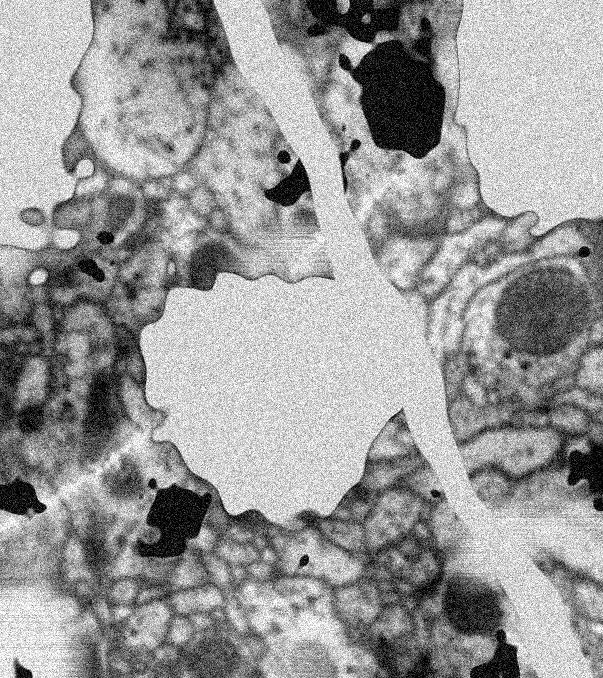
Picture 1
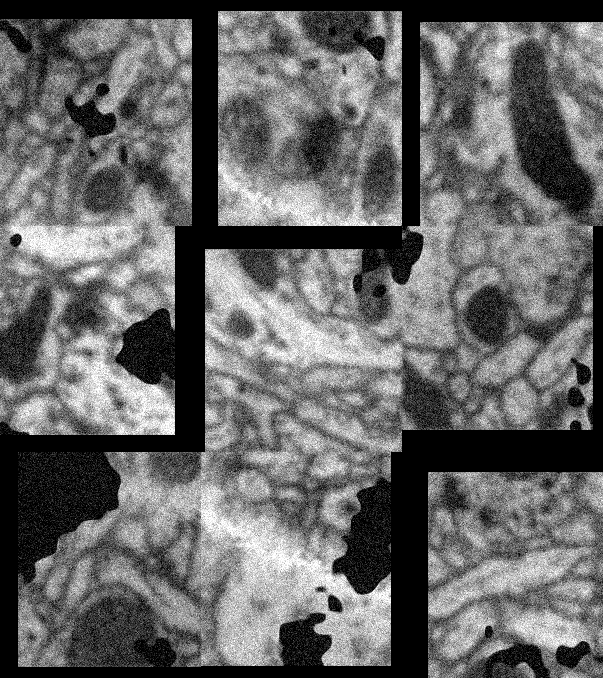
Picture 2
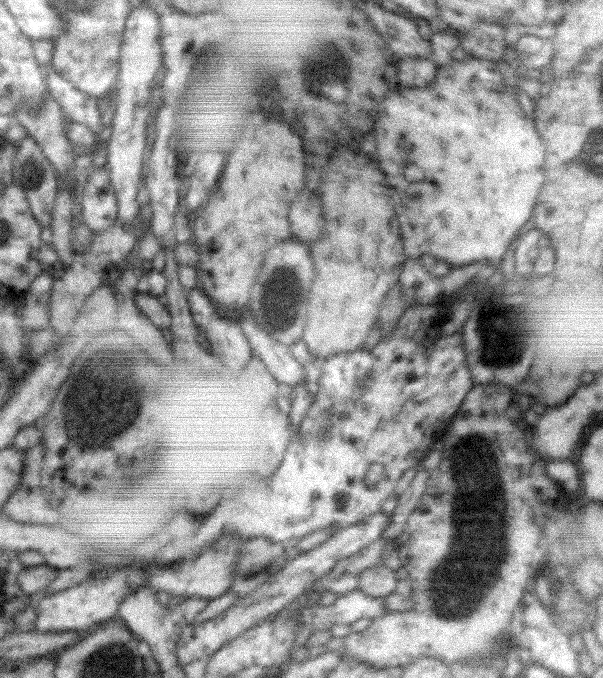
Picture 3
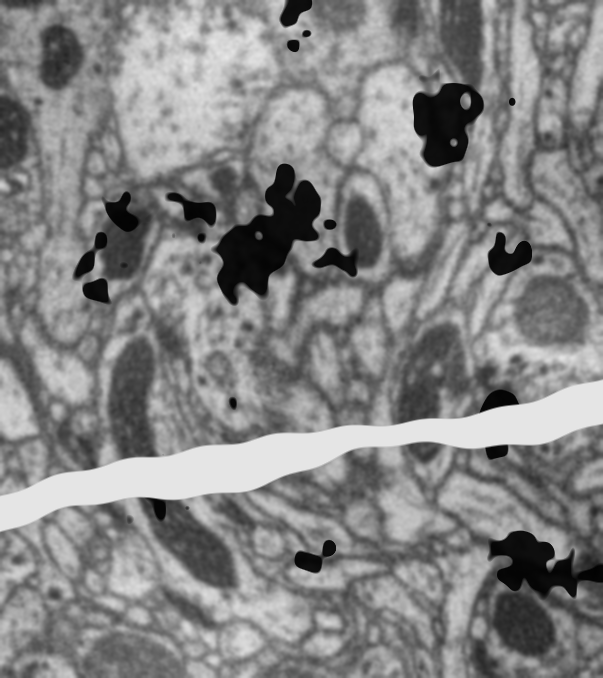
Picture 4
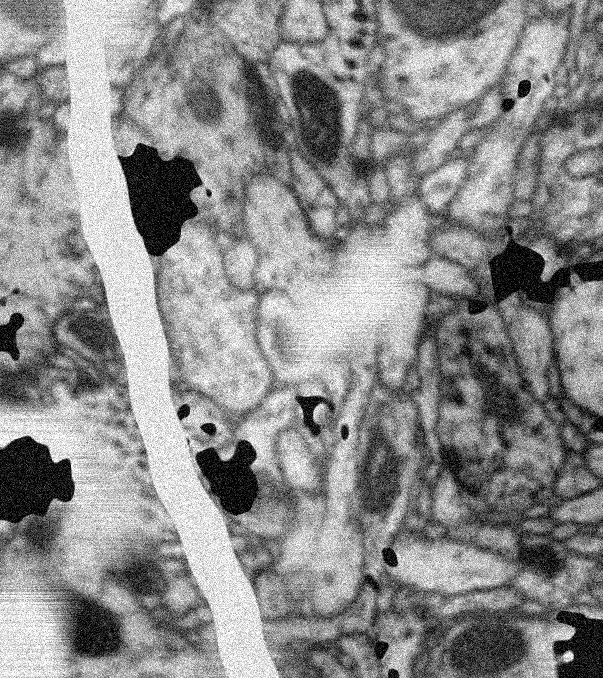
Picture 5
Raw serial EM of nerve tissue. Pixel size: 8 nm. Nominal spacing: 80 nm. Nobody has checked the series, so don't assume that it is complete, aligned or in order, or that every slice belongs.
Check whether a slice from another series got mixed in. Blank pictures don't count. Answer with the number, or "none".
none

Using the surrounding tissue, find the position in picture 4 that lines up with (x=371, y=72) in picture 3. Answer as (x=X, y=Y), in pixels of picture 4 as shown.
(x=276, y=0)

